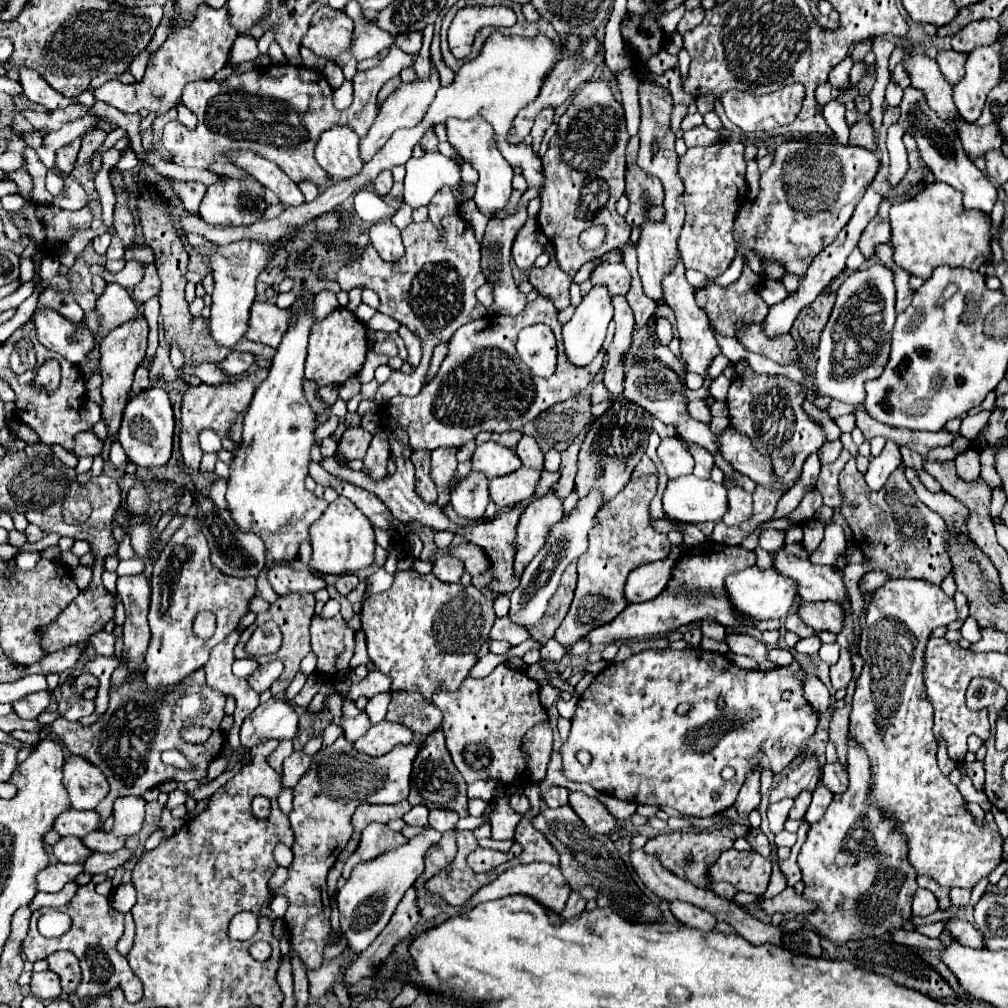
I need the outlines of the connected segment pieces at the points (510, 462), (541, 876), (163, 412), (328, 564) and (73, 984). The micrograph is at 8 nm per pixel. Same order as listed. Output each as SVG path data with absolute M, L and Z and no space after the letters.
M493 441L479 445L473 455L473 471L481 471L489 479L499 475L509 475L519 467L521 467L521 461L515 455L515 451Z
M549 863L517 865L517 867L511 867L511 869L507 869L505 873L501 873L493 883L481 887L477 893L473 893L473 895L469 897L469 903L467 903L463 909L459 909L457 913L469 911L469 909L473 909L473 907L479 905L479 903L493 901L493 899L501 899L501 897L509 897L509 895L515 895L515 893L535 899L537 903L545 905L545 909L549 909L549 911L553 911L553 913L561 913L563 907L565 907L565 901L567 901L567 897L569 897L569 893L571 893L571 889L569 889L569 885L567 885L567 881L565 881L565 877L563 877L563 873L561 873L559 867L553 867L553 865L549 865Z
M151 387L129 399L125 413L123 413L123 423L117 435L117 441L123 445L129 461L137 463L139 467L155 469L161 467L169 461L171 457L171 447L173 447L173 409L167 393L159 387Z
M337 497L327 511L323 513L317 523L309 529L311 533L311 547L313 547L313 559L311 567L321 571L321 573L335 573L335 575L345 575L345 573L355 573L361 569L367 569L375 561L375 531L369 519L359 511L359 507L353 507L349 499Z
M57 951L47 957L47 963L49 963L49 969L59 975L63 993L67 995L75 993L75 989L81 983L81 969L79 969L77 957L69 951Z

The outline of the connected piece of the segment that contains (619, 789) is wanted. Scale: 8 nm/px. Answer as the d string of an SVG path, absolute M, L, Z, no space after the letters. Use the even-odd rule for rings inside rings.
M645 649L623 663L611 663L593 679L577 703L569 737L561 747L563 775L569 781L589 783L597 791L617 799L671 807L685 817L719 815L735 803L737 791L749 771L759 767L779 775L807 749L817 729L817 713L803 695L803 673L805 669L799 661L771 671L745 671L731 663L727 655L703 649ZM785 689L793 691L789 701L781 697ZM719 699L725 703L723 709L717 705ZM681 703L689 703L689 713L677 713ZM581 749L587 749L593 757L589 767L577 761ZM723 767L733 767L735 777L723 779Z

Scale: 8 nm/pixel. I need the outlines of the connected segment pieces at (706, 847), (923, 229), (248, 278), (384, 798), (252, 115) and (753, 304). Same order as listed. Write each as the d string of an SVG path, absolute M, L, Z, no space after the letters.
M733 823L731 827L713 829L713 831L707 831L707 833L693 833L693 831L691 833L679 833L679 831L675 831L675 833L661 833L657 837L651 837L645 843L643 851L649 853L649 855L657 855L657 859L663 863L665 869L669 869L671 873L675 873L675 875L691 881L693 885L703 887L703 889L713 889L717 895L721 895L725 899L733 899L733 895L737 893L737 889L731 887L729 883L717 883L717 885L709 883L709 879L707 879L707 867L711 863L715 863L715 859L719 857L719 853L723 849L731 849L733 841L737 837L745 837L747 831L749 831L749 827L745 827L741 823Z
M933 183L913 199L893 205L889 219L893 229L893 261L921 279L929 279L937 265L977 271L991 255L991 215L967 209L961 203L961 193L947 183Z
M237 241L227 247L219 247L215 253L197 251L205 263L211 265L215 275L215 289L213 289L213 305L211 305L211 331L217 345L227 349L235 347L249 329L249 307L255 301L255 279L267 265L267 255L273 245L265 245L259 241Z
M339 737L333 745L319 751L305 777L295 785L293 809L289 813L291 827L295 831L293 863L289 867L287 883L275 890L276 895L287 895L289 909L285 913L285 927L289 931L291 947L301 961L313 969L323 961L323 951L329 943L339 943L331 935L329 925L329 895L327 895L327 871L337 861L339 853L353 835L351 815L361 803L399 803L409 795L413 759L419 755L423 739L415 739L409 745L397 745L383 757L369 757L357 753L353 743Z
M395 45L389 47L389 55L379 63L379 65L357 73L353 79L355 85L355 99L353 105L345 111L337 111L333 105L333 87L323 81L323 73L315 71L315 69L307 69L307 67L293 67L293 65L267 65L261 69L253 69L249 73L243 75L231 75L223 81L197 81L197 83L189 83L189 87L185 87L181 103L197 115L197 127L195 129L187 129L183 123L169 121L163 131L163 147L171 153L171 161L183 167L203 167L209 169L213 163L229 163L227 153L231 151L239 151L239 149L249 149L273 163L277 163L295 183L301 181L313 181L319 187L327 187L331 177L325 175L325 171L317 165L313 149L317 145L317 139L321 137L323 131L327 131L329 127L337 127L337 125L347 125L351 127L359 137L365 137L375 115L377 115L377 93L381 87L395 75L399 75L401 71L408 66L413 66L415 58L403 52Z
M745 265L741 277L727 287L721 287L717 283L707 283L707 285L695 289L697 303L701 303L701 307L705 307L705 313L709 315L709 323L711 323L713 331L717 331L723 337L737 337L737 327L741 327L741 323L763 321L763 317L767 313L767 303L759 295L761 281L763 281L763 275L753 273Z

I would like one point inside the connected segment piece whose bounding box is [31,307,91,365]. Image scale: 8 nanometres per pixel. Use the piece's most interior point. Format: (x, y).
(54, 331)

